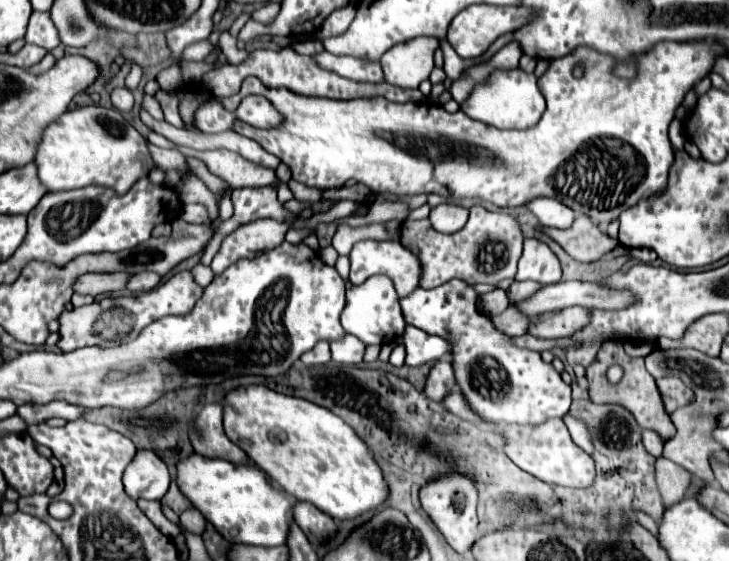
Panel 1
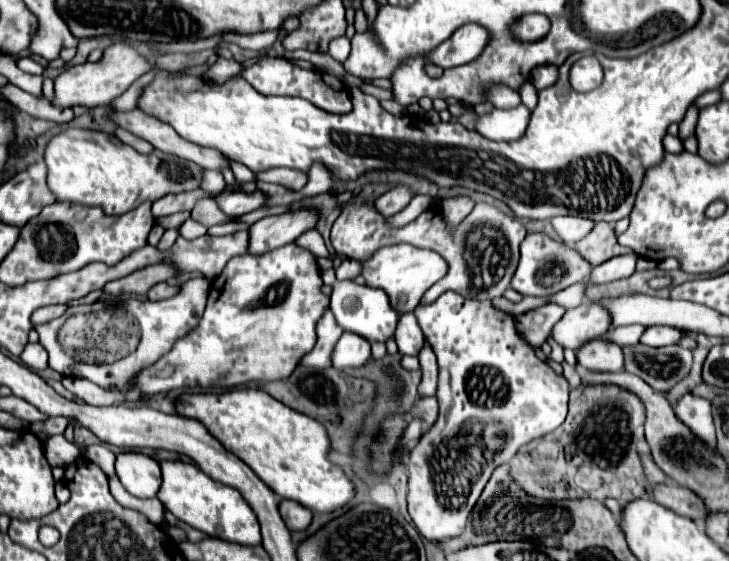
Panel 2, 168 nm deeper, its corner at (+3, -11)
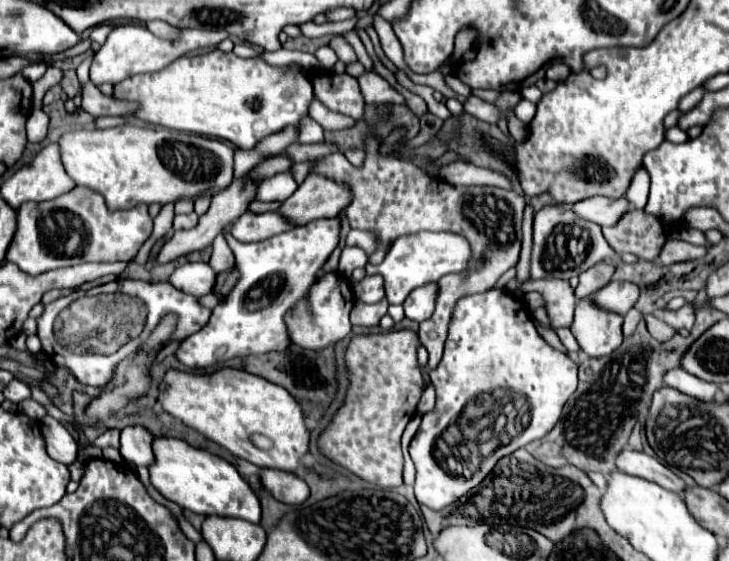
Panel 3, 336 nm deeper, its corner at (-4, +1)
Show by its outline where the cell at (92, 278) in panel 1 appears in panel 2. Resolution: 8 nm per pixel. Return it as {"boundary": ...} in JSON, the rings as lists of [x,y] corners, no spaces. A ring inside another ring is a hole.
{"boundary":[[[155,264],[147,270],[139,270],[139,272],[133,272],[121,280],[115,280],[115,282],[107,282],[103,286],[103,294],[113,294],[113,296],[119,296],[119,294],[139,294],[143,296],[151,286],[159,284],[159,282],[165,282],[169,278],[173,278],[175,272],[171,272],[171,268],[167,268],[167,264]]]}

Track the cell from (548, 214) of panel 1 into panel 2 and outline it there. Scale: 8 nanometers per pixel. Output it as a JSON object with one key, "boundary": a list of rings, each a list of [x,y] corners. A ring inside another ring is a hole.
{"boundary":[[[555,216],[551,218],[551,226],[565,244],[575,244],[583,236],[587,236],[587,232],[591,232],[593,222],[575,216]]]}

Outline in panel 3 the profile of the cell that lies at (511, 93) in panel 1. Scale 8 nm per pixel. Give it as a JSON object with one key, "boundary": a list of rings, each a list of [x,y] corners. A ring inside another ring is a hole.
{"boundary":[[[520,100],[518,106],[514,108],[514,112],[516,112],[516,116],[518,116],[524,124],[528,124],[528,122],[534,118],[534,114],[536,114],[536,104],[532,104],[532,102],[528,102],[528,100]]]}

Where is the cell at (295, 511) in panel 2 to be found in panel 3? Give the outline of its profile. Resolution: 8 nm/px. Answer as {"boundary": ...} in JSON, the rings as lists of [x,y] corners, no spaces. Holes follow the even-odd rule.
{"boundary":[[[274,468],[258,470],[262,486],[280,502],[284,504],[302,504],[310,490],[302,478],[292,472],[278,472]]]}

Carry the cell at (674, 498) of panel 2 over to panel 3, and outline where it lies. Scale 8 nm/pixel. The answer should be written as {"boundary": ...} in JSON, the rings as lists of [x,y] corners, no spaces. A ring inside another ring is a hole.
{"boundary":[[[624,448],[618,456],[616,456],[616,468],[624,474],[632,474],[650,482],[660,484],[666,490],[672,490],[676,494],[682,496],[686,484],[666,466],[662,466],[656,458],[644,454],[644,452],[636,452],[630,448]]]}

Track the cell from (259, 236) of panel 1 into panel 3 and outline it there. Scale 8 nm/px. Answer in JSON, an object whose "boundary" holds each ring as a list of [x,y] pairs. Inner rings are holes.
{"boundary":[[[312,172],[298,190],[282,202],[278,212],[298,226],[318,218],[334,218],[350,204],[350,194],[348,184]]]}

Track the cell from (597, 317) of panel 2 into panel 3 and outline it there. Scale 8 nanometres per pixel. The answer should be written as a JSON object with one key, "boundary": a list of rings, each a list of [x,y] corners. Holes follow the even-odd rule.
{"boundary":[[[612,280],[606,288],[598,290],[592,298],[600,304],[600,308],[606,308],[624,316],[636,304],[638,296],[640,296],[640,286],[632,282]]]}

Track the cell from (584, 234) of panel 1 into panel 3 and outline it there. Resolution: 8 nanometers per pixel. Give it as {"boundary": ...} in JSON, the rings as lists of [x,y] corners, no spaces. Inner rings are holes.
{"boundary":[[[630,210],[628,216],[622,216],[622,220],[602,230],[608,244],[618,252],[630,252],[638,256],[638,260],[654,262],[658,260],[658,254],[666,242],[664,226],[656,216],[646,214],[644,210]]]}

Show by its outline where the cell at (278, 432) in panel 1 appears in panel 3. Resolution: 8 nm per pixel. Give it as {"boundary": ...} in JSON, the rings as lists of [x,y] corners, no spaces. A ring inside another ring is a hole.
{"boundary":[[[222,368],[212,374],[196,374],[182,370],[168,370],[160,382],[158,404],[162,410],[186,426],[198,430],[212,442],[224,446],[238,458],[244,458],[258,468],[276,468],[296,472],[300,456],[306,454],[310,434],[304,426],[298,402],[278,384],[262,380],[262,376],[244,370]],[[262,434],[272,440],[270,450],[252,444],[250,436]]]}

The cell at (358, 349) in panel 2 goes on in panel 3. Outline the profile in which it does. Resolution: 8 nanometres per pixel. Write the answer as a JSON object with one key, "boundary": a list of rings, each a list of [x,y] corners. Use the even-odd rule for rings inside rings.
{"boundary":[[[380,300],[378,304],[364,304],[356,302],[350,312],[350,322],[356,326],[378,326],[380,318],[388,312],[388,300]]]}

